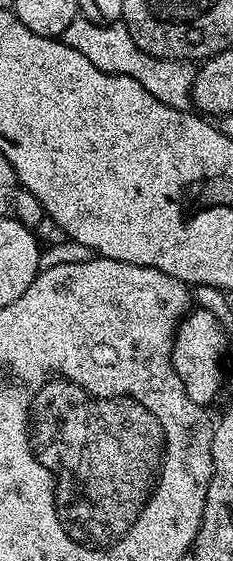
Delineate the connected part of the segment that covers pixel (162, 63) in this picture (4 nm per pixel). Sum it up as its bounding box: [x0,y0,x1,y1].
[61,16,196,110]

